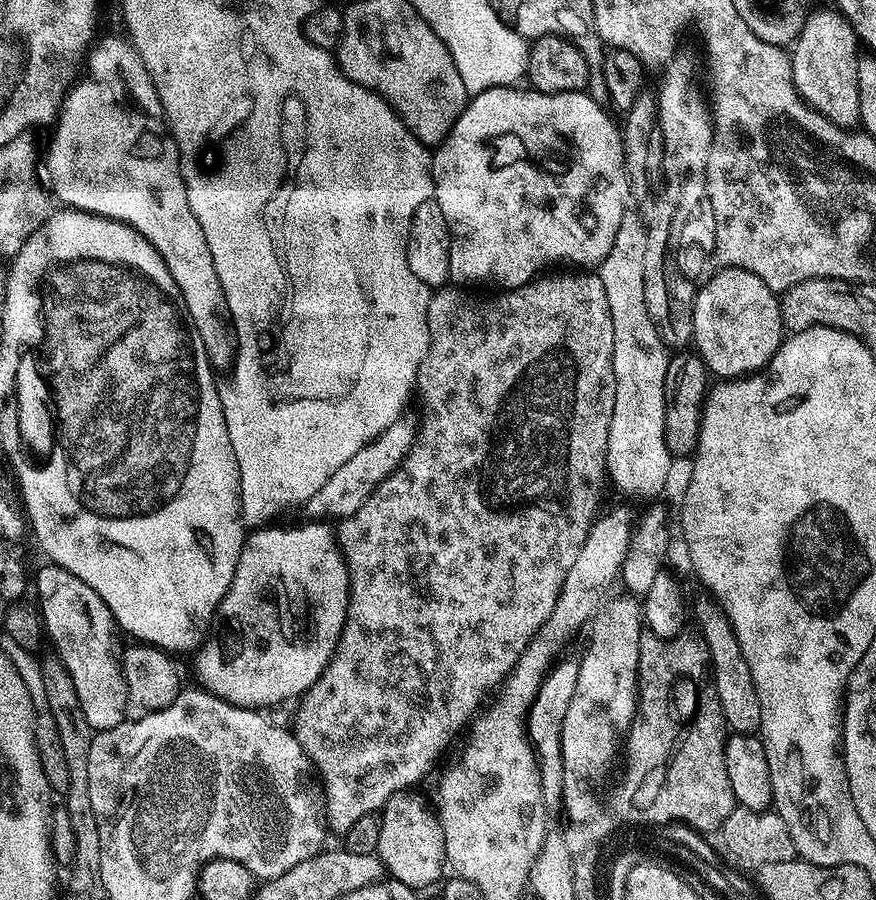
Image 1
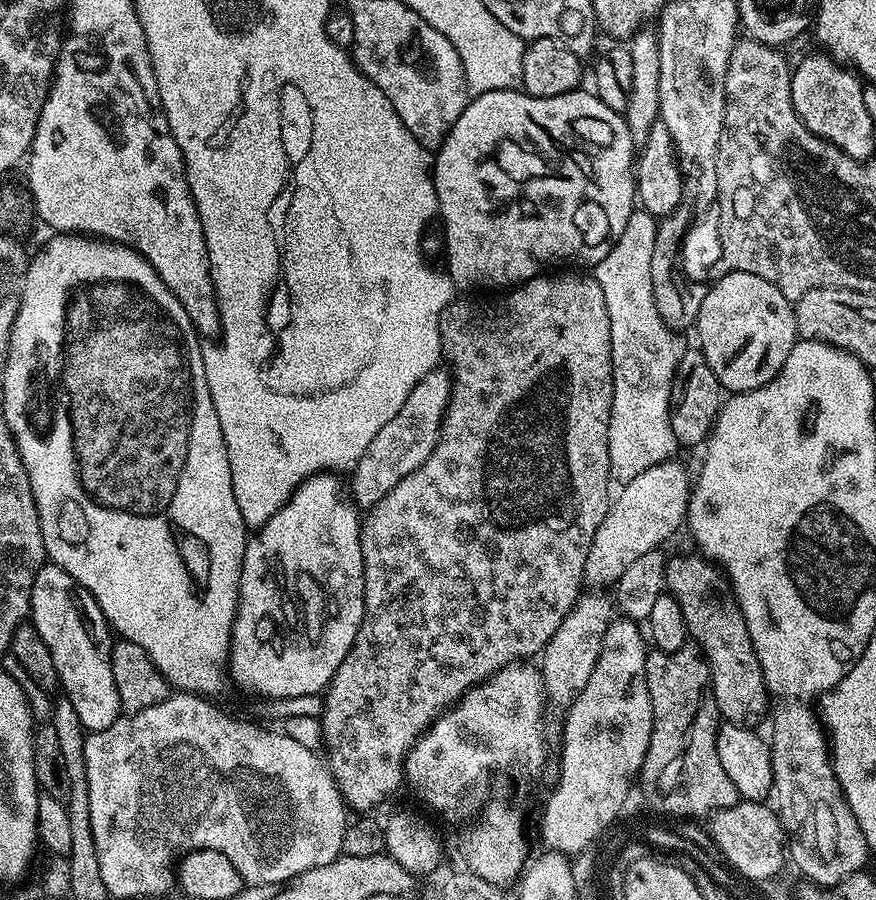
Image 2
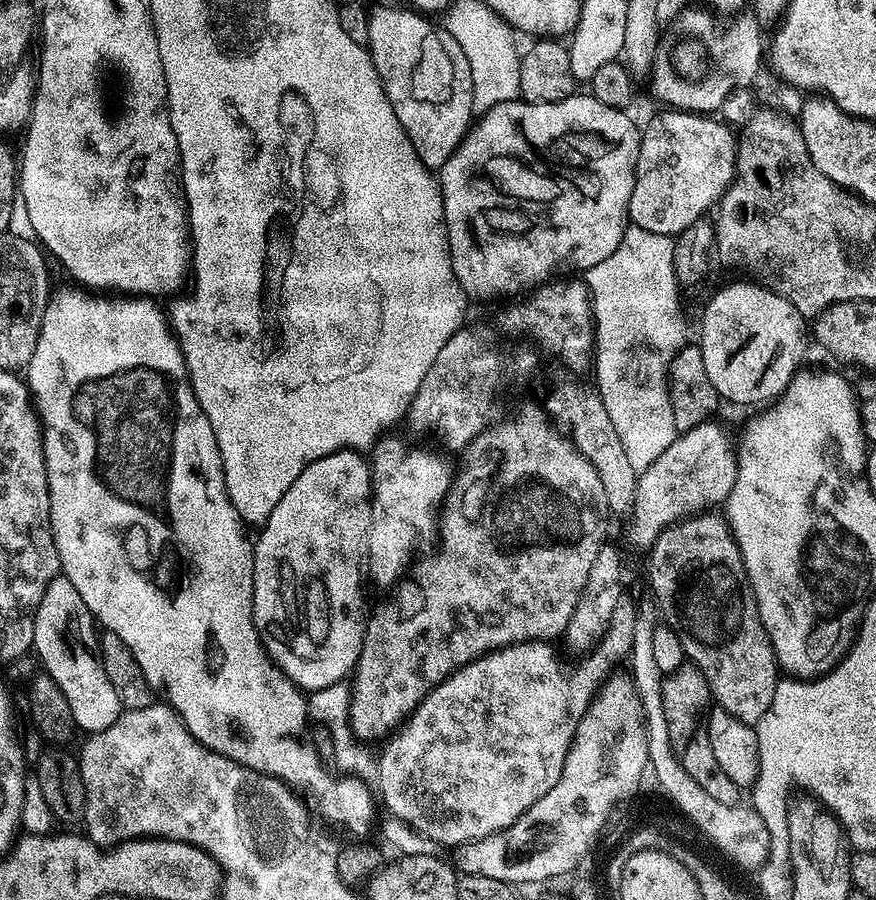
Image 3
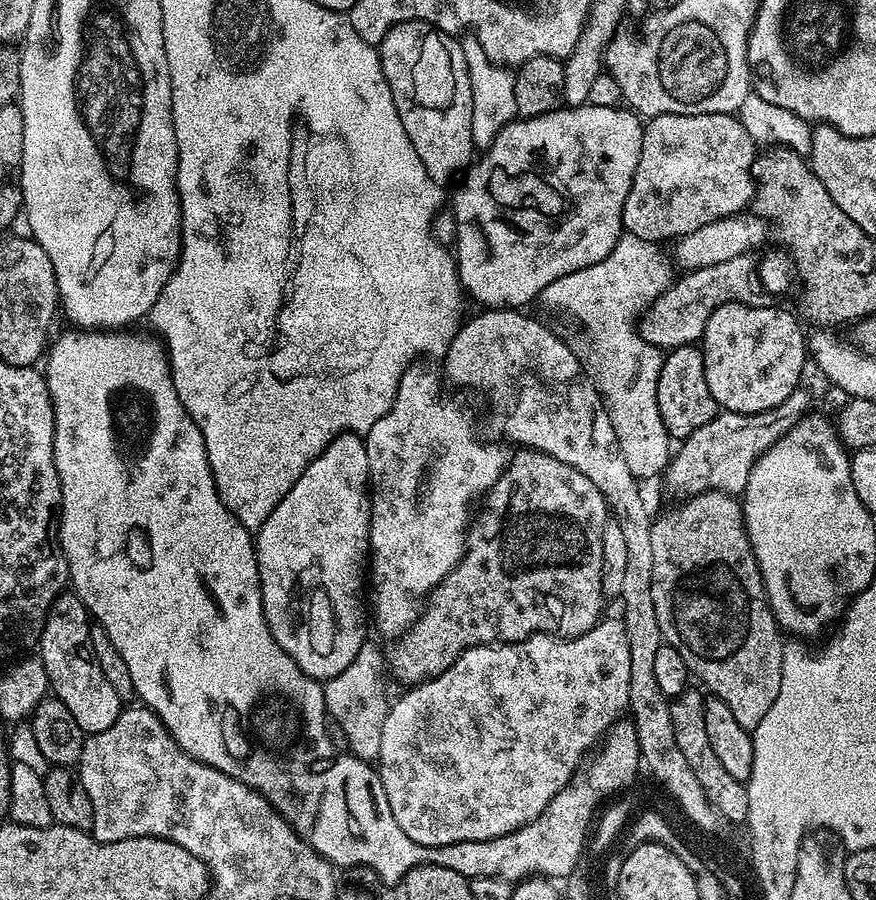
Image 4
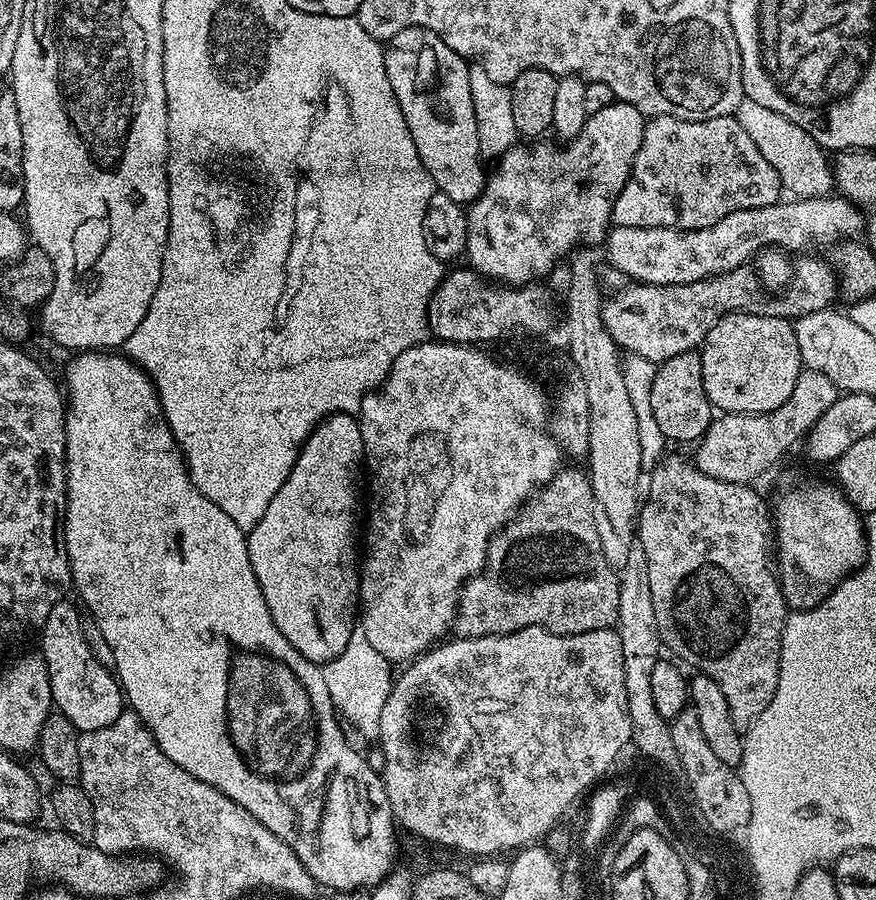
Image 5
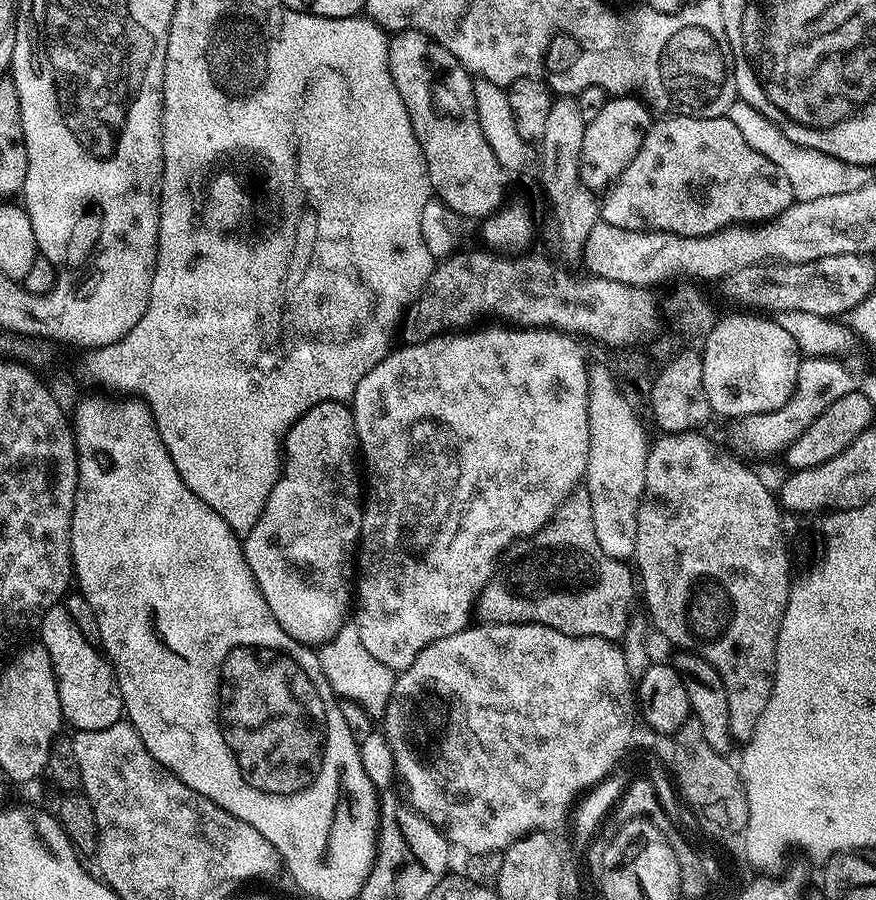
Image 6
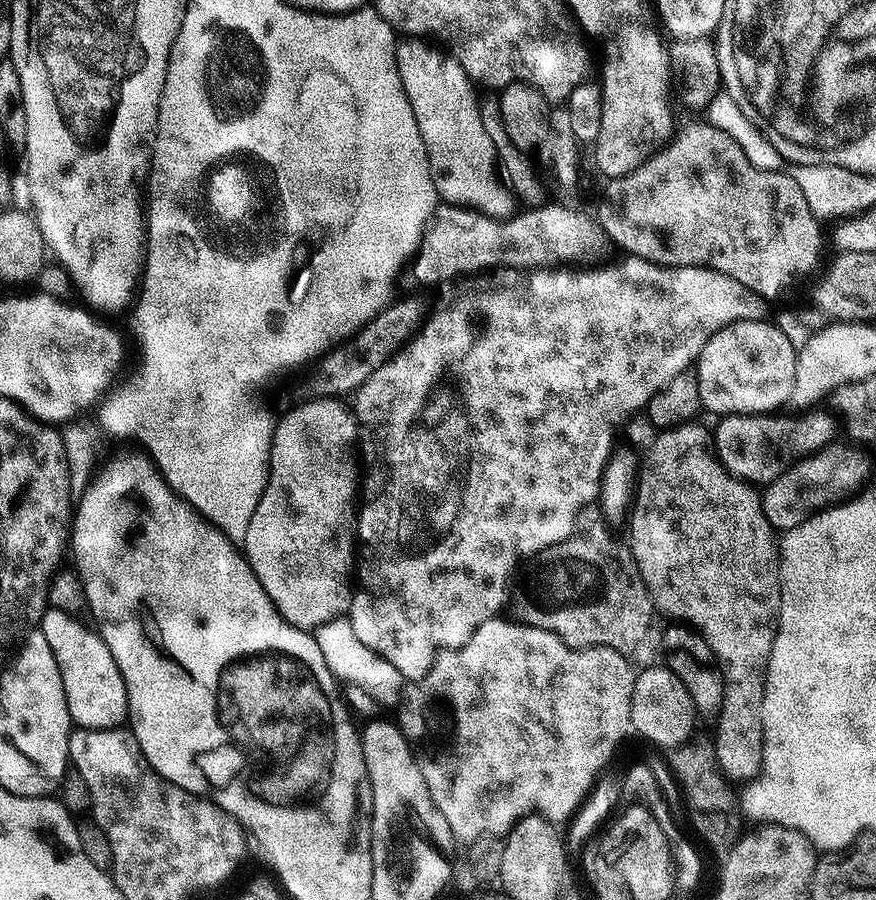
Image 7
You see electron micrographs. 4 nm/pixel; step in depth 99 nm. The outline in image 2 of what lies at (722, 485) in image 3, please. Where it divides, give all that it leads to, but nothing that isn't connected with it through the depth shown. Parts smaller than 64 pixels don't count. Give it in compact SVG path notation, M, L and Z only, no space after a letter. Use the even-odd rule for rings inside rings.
M679 459L663 460L658 466L644 470L638 478L627 481L620 493L615 493L609 503L606 518L590 542L590 554L586 554L584 579L589 585L615 585L626 569L642 554L657 551L663 540L668 540L685 523L688 515L688 500L692 497L693 477L679 464Z

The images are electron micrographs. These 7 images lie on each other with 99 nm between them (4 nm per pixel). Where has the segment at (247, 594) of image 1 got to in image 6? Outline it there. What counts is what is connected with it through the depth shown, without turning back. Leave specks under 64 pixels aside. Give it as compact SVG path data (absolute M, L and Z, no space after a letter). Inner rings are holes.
M331 400L306 410L306 414L302 414L302 418L294 421L292 429L283 433L282 475L277 480L274 490L270 490L270 498L266 498L266 506L262 510L260 521L248 531L248 535L242 540L244 557L262 590L262 598L266 598L266 602L270 606L270 614L274 614L274 618L278 618L278 626L282 626L282 630L286 630L286 634L290 634L290 638L294 638L299 644L319 646L330 638L334 638L334 634L338 634L338 630L342 630L342 626L349 619L350 609L354 604L354 557L358 552L360 527L364 513L362 507L362 468L358 463L359 452L360 439L356 436L356 423L352 417L352 409L347 403Z

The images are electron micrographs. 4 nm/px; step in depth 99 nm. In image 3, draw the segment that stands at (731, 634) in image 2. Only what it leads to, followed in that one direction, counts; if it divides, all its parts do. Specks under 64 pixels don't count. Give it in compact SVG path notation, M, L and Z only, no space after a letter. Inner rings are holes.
M697 514L672 524L652 543L647 553L648 580L652 583L652 592L656 595L654 603L663 623L678 634L685 657L702 670L712 691L712 700L734 714L734 718L754 726L762 714L770 710L770 701L774 698L778 679L776 655L760 621L736 540L719 515L708 515Z

